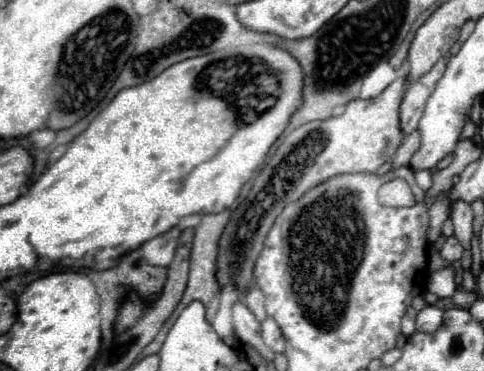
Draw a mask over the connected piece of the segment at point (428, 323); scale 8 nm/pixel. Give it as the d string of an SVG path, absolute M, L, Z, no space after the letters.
M427 304L417 316L417 330L419 332L435 332L435 328L439 328L441 322L443 322L443 310L433 304Z

